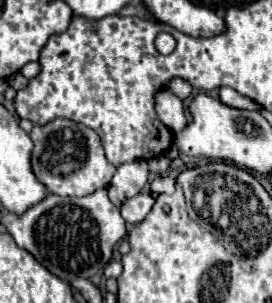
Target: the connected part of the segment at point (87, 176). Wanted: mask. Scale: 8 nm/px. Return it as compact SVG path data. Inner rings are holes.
M55 118L45 126L33 126L33 172L49 192L59 196L87 196L99 188L107 188L115 174L115 166L105 158L101 138L95 130L71 122L67 118Z

